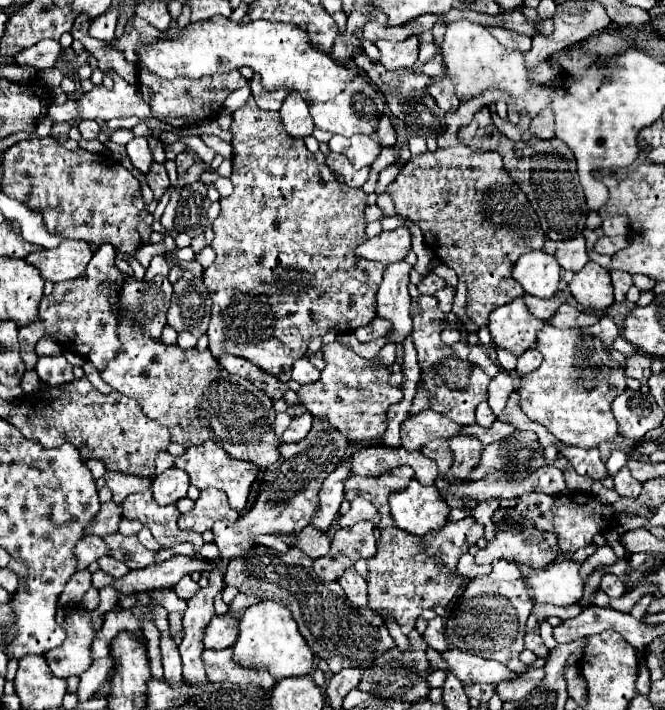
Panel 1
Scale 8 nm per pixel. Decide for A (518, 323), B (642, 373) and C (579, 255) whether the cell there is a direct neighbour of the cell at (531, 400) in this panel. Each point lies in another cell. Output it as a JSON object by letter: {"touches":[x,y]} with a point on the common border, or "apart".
{"A":{"touches":[537,334]},"B":{"touches":[625,367]},"C":"apart"}

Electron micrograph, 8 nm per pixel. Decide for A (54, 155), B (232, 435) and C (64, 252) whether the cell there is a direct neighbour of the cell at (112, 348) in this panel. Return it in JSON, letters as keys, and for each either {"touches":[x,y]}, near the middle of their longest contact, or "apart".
{"A":{"touches":[109,244]},"B":{"touches":[116,329]},"C":{"touches":[77,276]}}

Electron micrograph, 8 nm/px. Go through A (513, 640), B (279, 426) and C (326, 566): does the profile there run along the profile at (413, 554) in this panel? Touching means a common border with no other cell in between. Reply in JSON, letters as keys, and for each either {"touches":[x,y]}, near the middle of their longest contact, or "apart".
{"A":{"touches":[463,588]},"B":"apart","C":{"touches":[375,552]}}

